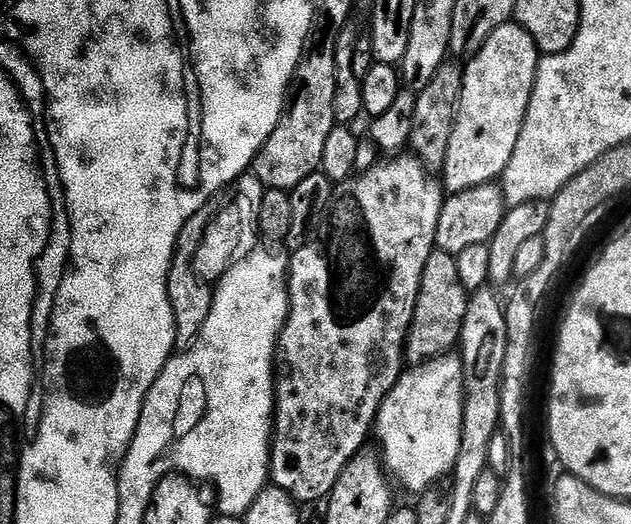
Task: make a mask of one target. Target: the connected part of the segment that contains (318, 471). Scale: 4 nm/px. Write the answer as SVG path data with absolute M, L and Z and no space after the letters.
M395 154L391 160L383 160L372 166L368 172L360 174L356 180L347 178L338 185L333 196L333 211L329 219L318 229L317 236L323 240L308 239L302 248L294 249L289 260L289 275L287 278L287 297L291 299L291 309L287 312L287 321L283 332L279 335L277 345L277 371L275 377L275 411L273 413L273 431L271 433L271 471L269 480L274 487L288 492L296 502L306 506L314 500L326 501L331 495L337 478L341 478L341 470L350 460L360 455L363 443L373 432L375 417L379 415L379 407L383 400L393 390L395 383L405 368L405 345L407 331L413 322L413 310L417 306L417 294L421 286L421 274L425 274L425 262L429 262L429 254L436 251L435 235L437 222L441 218L441 210L445 199L445 189L438 179L435 180L422 160L414 154Z

